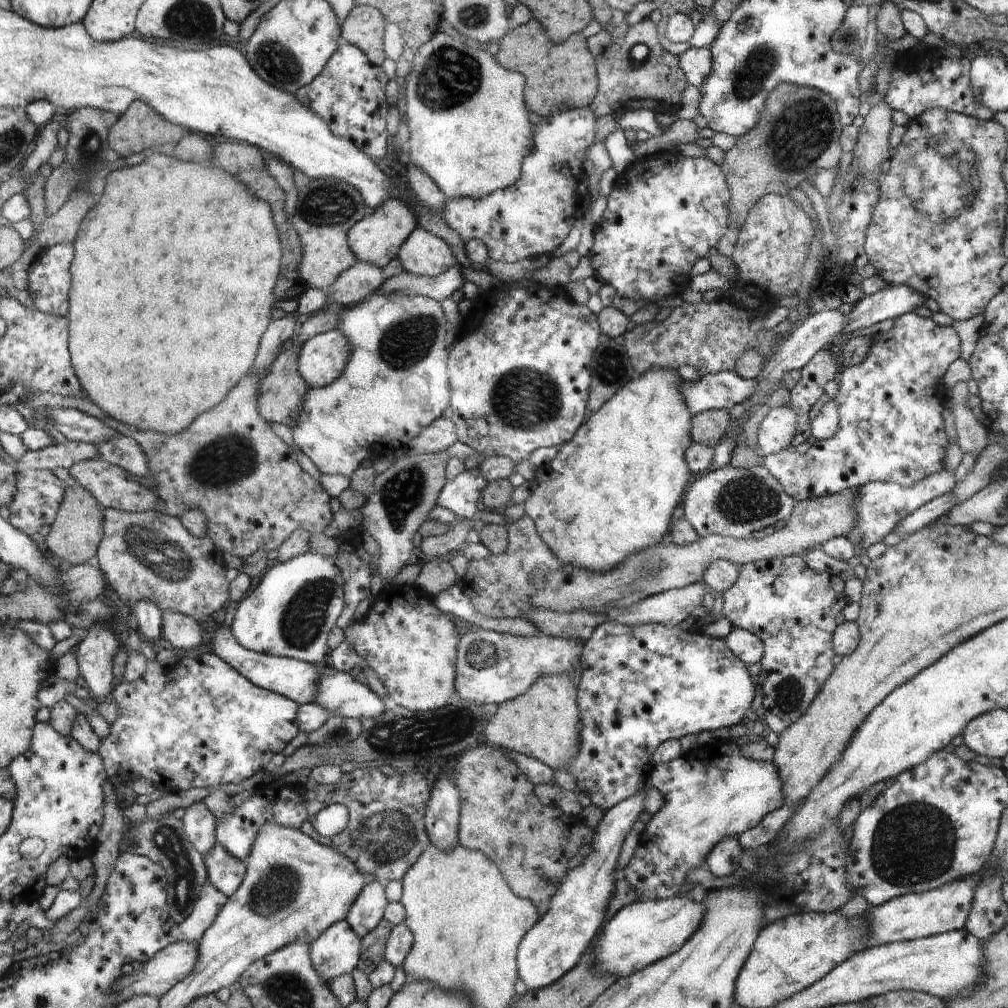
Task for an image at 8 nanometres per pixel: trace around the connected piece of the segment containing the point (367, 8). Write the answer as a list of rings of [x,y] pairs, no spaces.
[[[355,5],[354,14],[342,22],[342,38],[344,42],[361,47],[362,52],[376,66],[381,66],[387,58],[385,55],[384,15],[370,5]]]

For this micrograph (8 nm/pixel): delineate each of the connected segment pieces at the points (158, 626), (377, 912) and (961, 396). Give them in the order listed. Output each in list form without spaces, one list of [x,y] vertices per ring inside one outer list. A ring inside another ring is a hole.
[[[142,600],[138,602],[136,606],[133,606],[133,612],[136,614],[139,624],[139,632],[141,633],[143,639],[148,640],[149,642],[154,642],[156,649],[156,642],[160,639],[160,636],[165,636],[165,613],[158,606],[154,604],[151,600]]]
[[[377,879],[369,881],[345,918],[360,938],[366,936],[384,918],[389,903],[384,889],[383,882]]]
[[[967,383],[956,384],[950,389],[950,393],[951,412],[954,415],[957,434],[956,442],[964,454],[979,455],[989,445],[989,430],[976,419],[970,407],[966,405],[969,396]]]

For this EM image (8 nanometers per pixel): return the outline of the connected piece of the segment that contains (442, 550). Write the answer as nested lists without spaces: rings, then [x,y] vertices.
[[[479,517],[464,518],[462,522],[443,535],[423,537],[418,551],[432,558],[444,558],[450,552],[460,549],[469,532],[480,532],[484,525],[485,523]]]

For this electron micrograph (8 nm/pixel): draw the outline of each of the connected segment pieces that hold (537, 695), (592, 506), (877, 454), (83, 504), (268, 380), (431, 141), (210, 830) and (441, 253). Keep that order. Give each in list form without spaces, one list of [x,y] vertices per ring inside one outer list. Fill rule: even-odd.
[[[566,672],[542,676],[526,693],[497,706],[495,713],[488,716],[483,741],[535,758],[552,770],[568,771],[570,760],[578,750],[580,718],[576,701],[576,688]]]
[[[650,368],[622,386],[600,410],[593,412],[570,441],[537,449],[528,458],[538,468],[523,509],[536,523],[546,546],[566,564],[604,574],[630,554],[658,544],[668,532],[670,516],[690,480],[686,450],[693,444],[693,415],[686,406],[682,382],[678,369]]]
[[[906,314],[902,318],[895,318],[894,326],[890,330],[890,338],[882,338],[882,342],[878,342],[878,350],[874,348],[872,358],[868,360],[868,356],[864,358],[864,362],[860,362],[856,366],[844,367],[842,374],[837,380],[839,390],[835,397],[835,402],[838,404],[838,414],[841,419],[838,425],[838,432],[828,440],[818,441],[817,444],[810,446],[810,449],[800,454],[790,446],[786,450],[781,450],[778,454],[768,454],[761,456],[761,463],[774,475],[774,478],[782,485],[784,492],[788,493],[795,501],[806,499],[827,497],[836,493],[840,493],[846,489],[860,489],[872,481],[880,482],[895,482],[900,486],[916,486],[923,478],[929,477],[931,474],[939,473],[942,470],[942,462],[946,456],[946,446],[948,446],[948,436],[944,432],[944,424],[942,424],[942,416],[940,416],[940,400],[938,400],[938,380],[944,376],[944,372],[952,362],[958,358],[960,354],[960,340],[958,334],[954,334],[954,328],[950,326],[940,326],[935,323],[930,317],[922,317],[922,314]]]
[[[78,480],[67,487],[64,504],[52,525],[49,536],[42,540],[43,545],[50,548],[60,558],[64,558],[72,566],[86,566],[86,562],[98,556],[102,541],[105,540],[106,514],[101,502]]]
[[[286,348],[276,357],[276,360],[269,368],[262,384],[262,414],[266,414],[266,418],[270,418],[271,422],[278,422],[288,426],[290,430],[296,426],[298,416],[302,413],[302,398],[305,398],[309,386],[304,378],[298,372],[298,357],[292,348]]]
[[[438,31],[434,42],[426,42],[416,52],[414,70],[406,77],[406,112],[410,130],[404,161],[418,166],[447,198],[489,197],[496,189],[512,186],[521,177],[522,162],[532,152],[532,128],[522,100],[524,75],[506,69],[486,50],[468,48],[462,40]]]
[[[203,801],[194,804],[180,816],[196,850],[206,857],[206,854],[217,844],[219,819]]]
[[[420,225],[402,245],[398,258],[404,271],[435,277],[458,265],[458,257],[444,239],[438,238]]]

